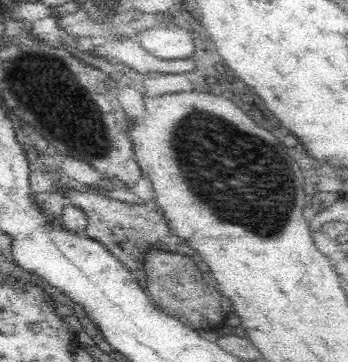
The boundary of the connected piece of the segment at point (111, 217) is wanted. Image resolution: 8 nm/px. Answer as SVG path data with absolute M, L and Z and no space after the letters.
M57 183L51 185L51 192L59 194L64 199L65 205L72 205L85 213L88 219L87 239L94 239L103 244L106 249L120 262L125 268L134 275L135 283L149 297L149 284L147 284L146 256L150 252L167 252L191 257L195 254L188 244L173 235L165 225L162 211L154 202L142 204L127 203L99 196L94 192L81 193L73 189L63 189Z

